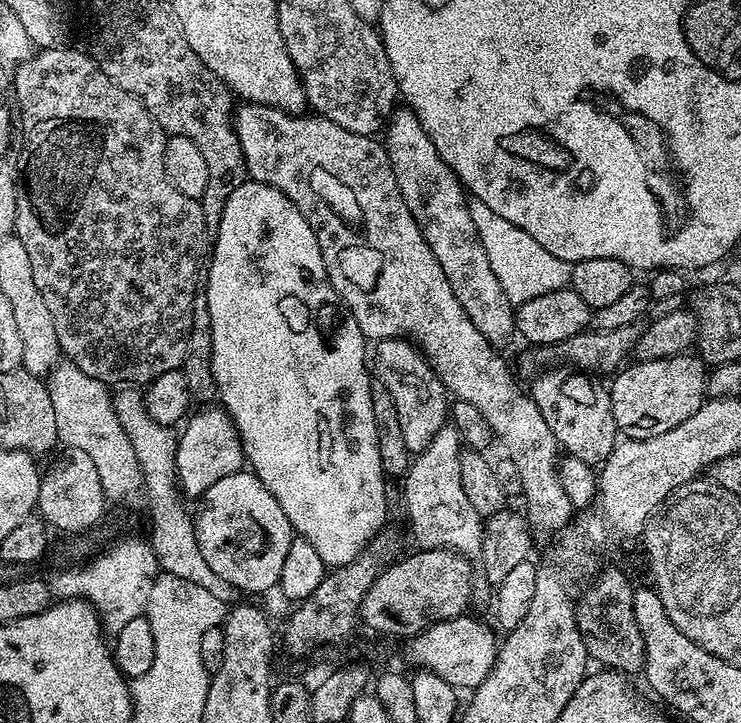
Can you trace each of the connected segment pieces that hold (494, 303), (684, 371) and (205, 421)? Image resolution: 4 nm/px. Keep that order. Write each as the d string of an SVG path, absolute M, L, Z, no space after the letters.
M400 106L393 111L383 129L382 143L384 149L388 151L392 173L402 194L402 202L406 202L406 210L410 210L414 222L418 222L430 250L434 250L434 258L438 258L438 266L442 266L442 274L446 274L450 290L454 290L454 298L458 298L462 310L466 312L478 334L486 337L489 344L500 346L508 335L513 335L514 306L506 298L506 290L502 290L494 270L490 270L486 250L482 250L482 238L478 238L478 230L474 230L474 218L470 218L469 197L466 195L464 185L454 175L452 168L446 166L438 150L434 150L434 142L428 137L426 130L422 130L422 122L418 122L411 108Z
M692 354L632 362L615 373L611 380L608 393L614 422L619 435L630 440L654 438L654 434L674 430L678 422L686 422L690 414L702 407L708 391L706 365Z
M204 406L196 411L187 417L184 433L180 432L177 439L176 479L179 491L185 497L200 498L210 486L214 486L214 482L218 482L218 478L241 471L246 461L238 430L223 407Z

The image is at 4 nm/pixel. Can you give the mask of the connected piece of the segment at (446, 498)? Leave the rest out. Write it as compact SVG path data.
M451 426L442 427L434 438L430 438L430 446L426 446L426 450L419 452L409 463L403 477L404 508L412 523L412 536L420 543L417 545L421 549L451 548L461 554L481 551L485 525L478 510L470 506L466 490L462 490L461 451L458 430Z

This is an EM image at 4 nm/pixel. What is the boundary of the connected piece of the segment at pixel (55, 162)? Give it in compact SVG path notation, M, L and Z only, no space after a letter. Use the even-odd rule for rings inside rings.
M53 46L37 51L29 60L15 65L16 77L12 80L12 88L16 91L16 104L20 107L18 128L24 131L24 149L19 149L20 178L16 189L16 231L14 233L26 246L26 255L30 257L30 270L34 270L34 283L46 301L50 310L50 318L54 318L54 334L58 334L61 353L82 370L82 374L90 374L90 378L98 378L103 384L115 386L151 385L162 374L175 372L184 363L186 354L186 338L192 329L194 314L194 298L198 294L196 279L201 279L200 255L205 255L204 211L200 209L199 200L186 198L186 194L178 194L166 174L166 142L168 136L158 122L142 106L134 94L126 94L122 86L118 86L101 68L95 64L87 51L76 48L59 48Z

